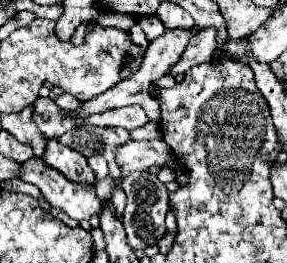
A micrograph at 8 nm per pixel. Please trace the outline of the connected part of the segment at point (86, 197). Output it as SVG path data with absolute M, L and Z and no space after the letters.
M31 158L23 164L21 180L35 184L51 206L61 208L69 218L79 222L83 218L89 220L91 216L97 216L101 210L101 202L93 184L71 182L57 170L51 170L47 164L43 164L41 158Z

